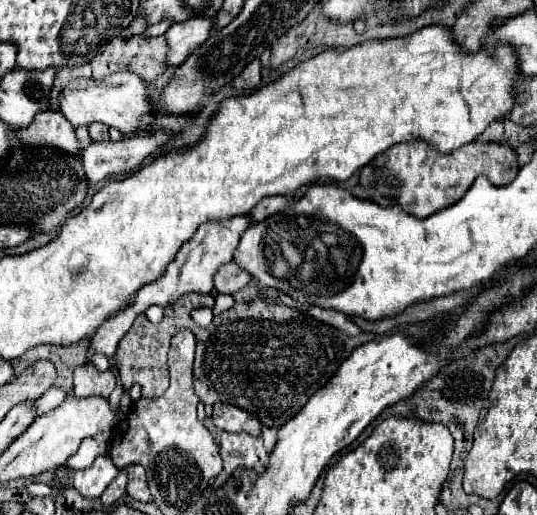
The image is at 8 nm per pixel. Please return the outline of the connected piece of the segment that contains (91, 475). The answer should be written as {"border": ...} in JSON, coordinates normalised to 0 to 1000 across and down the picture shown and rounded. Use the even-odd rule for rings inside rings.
{"border":[[[186,883],[168,907],[138,915],[138,950],[164,969],[179,969],[194,957],[194,950],[205,942],[205,934],[216,922],[220,911],[209,899],[209,891],[201,891],[201,883]]]}

